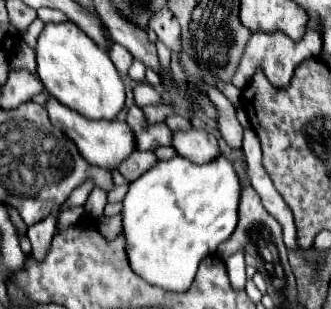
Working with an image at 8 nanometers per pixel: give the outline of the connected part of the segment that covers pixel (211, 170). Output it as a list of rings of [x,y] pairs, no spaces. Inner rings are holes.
[[[180,155],[158,161],[130,185],[124,197],[122,221],[134,273],[166,291],[186,291],[198,263],[234,233],[240,189],[238,175],[224,155],[202,165]]]

